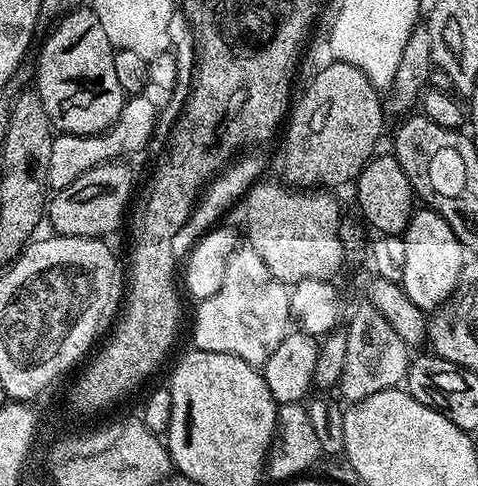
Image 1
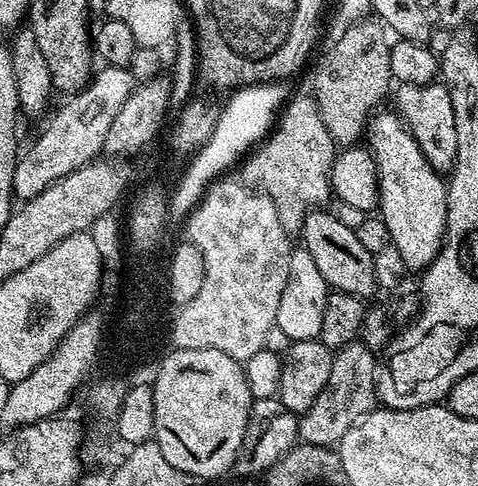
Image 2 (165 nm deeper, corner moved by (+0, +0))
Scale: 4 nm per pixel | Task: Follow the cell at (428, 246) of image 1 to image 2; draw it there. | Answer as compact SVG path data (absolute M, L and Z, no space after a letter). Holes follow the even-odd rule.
M377 111L369 119L366 129L366 140L369 140L372 157L376 159L380 179L378 215L386 222L392 247L402 254L408 272L420 274L434 262L444 244L448 185L445 177L426 162L426 154L422 154L418 142L405 130L395 111L384 111Z

